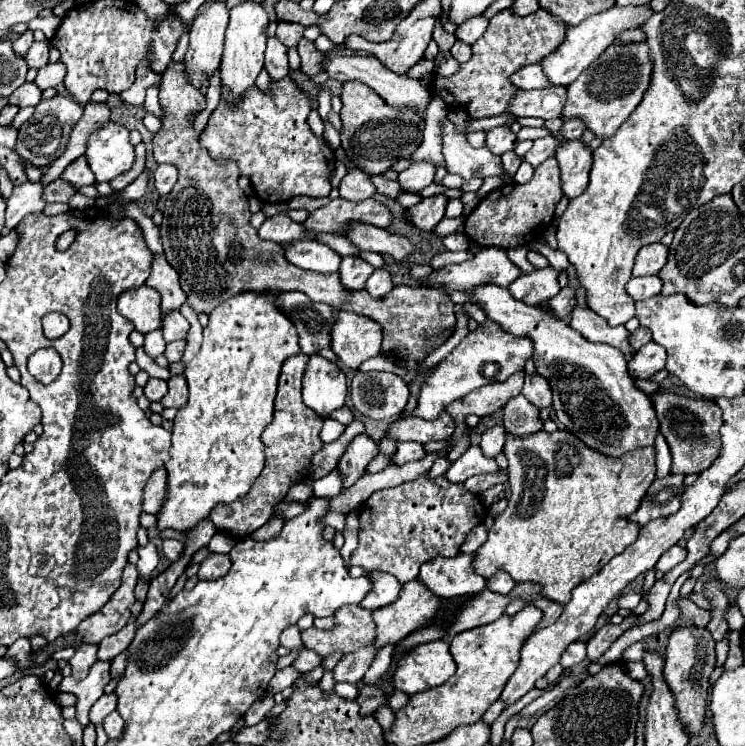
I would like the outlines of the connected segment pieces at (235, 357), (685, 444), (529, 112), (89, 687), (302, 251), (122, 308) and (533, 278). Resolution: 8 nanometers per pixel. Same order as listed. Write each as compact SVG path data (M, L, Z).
M241 293L239 297L215 307L209 315L209 325L203 329L201 351L183 373L189 385L189 399L181 409L177 409L173 419L173 445L169 449L171 459L165 463L167 495L163 507L155 515L159 531L191 531L197 523L209 519L215 505L239 501L251 489L255 477L263 471L265 445L261 443L261 433L273 419L277 377L283 361L301 351L295 325L291 325L273 301L275 293Z
M655 393L653 407L659 419L659 433L665 437L673 463L671 473L701 473L719 455L719 427L723 423L721 409L713 399L691 399L675 393Z
M545 87L537 91L517 91L507 105L507 113L515 117L541 117L555 119L563 109L567 97L565 87Z
M97 661L91 667L91 673L85 679L75 681L72 676L64 677L59 685L59 691L73 693L77 697L77 703L75 703L77 715L75 715L75 719L81 723L83 729L89 725L87 715L89 715L91 705L103 695L103 687L111 681L109 665L111 665L109 661Z
M299 237L289 245L283 245L283 251L289 263L317 273L335 273L341 265L341 257L329 245L309 237Z
M149 285L123 291L123 295L119 295L117 309L123 317L133 321L139 333L149 333L161 327L161 297Z
M553 267L537 269L529 275L519 275L517 281L509 287L509 293L519 301L537 307L547 303L551 297L555 297L561 291L557 277L559 271Z

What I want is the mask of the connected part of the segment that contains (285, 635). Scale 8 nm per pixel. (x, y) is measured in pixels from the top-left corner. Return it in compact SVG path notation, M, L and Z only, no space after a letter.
M289 625L283 633L281 633L281 645L289 651L295 651L295 649L301 649L303 643L301 643L301 633L297 629L297 625Z

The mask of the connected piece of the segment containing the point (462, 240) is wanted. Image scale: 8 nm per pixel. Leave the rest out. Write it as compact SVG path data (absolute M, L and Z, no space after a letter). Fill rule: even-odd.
M451 233L449 237L443 239L443 245L447 251L467 251L469 249L469 239L465 235Z

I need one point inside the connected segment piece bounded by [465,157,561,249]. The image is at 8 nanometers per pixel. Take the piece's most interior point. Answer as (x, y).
(513, 214)

